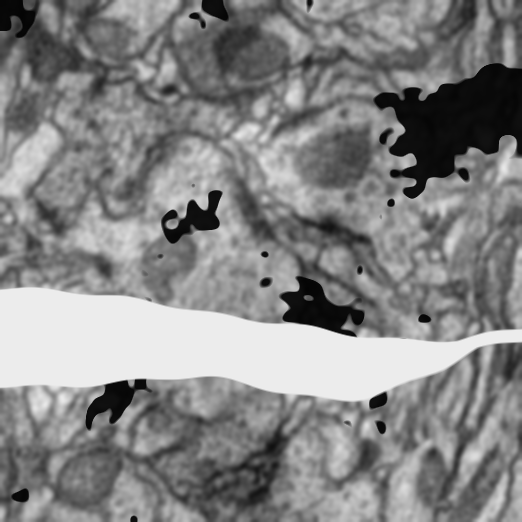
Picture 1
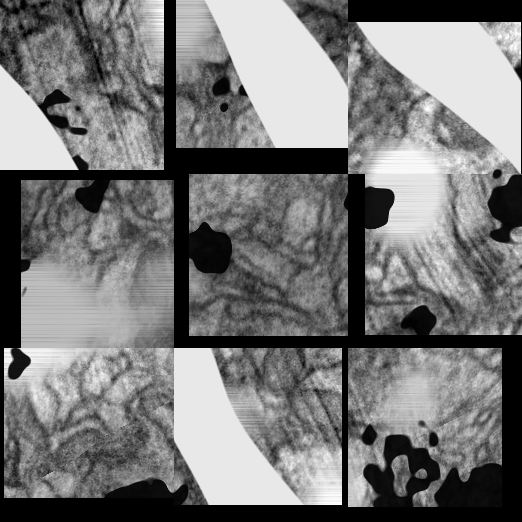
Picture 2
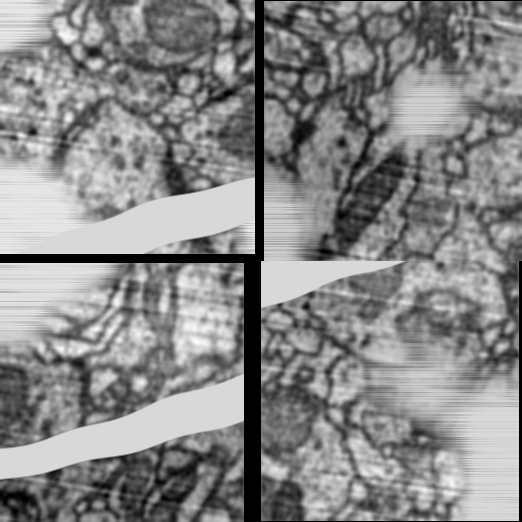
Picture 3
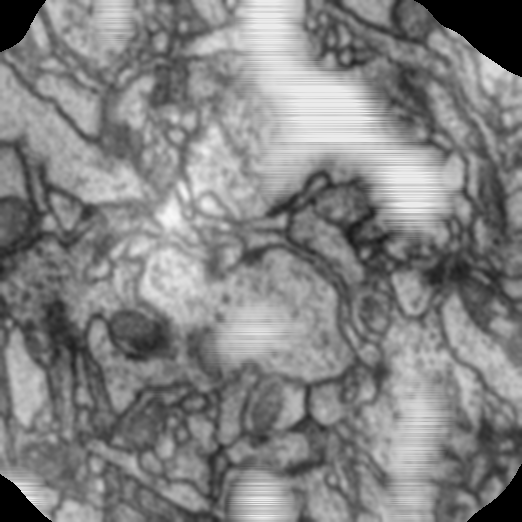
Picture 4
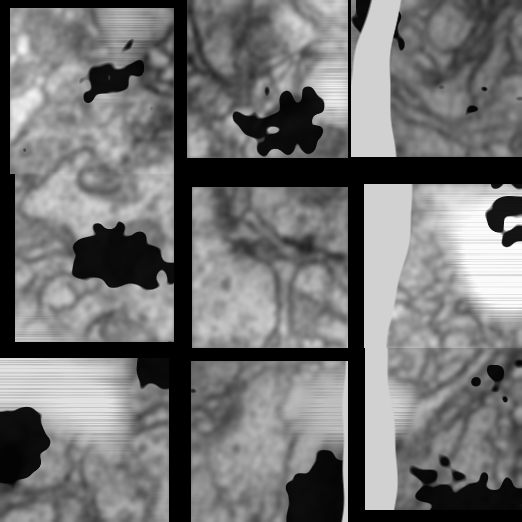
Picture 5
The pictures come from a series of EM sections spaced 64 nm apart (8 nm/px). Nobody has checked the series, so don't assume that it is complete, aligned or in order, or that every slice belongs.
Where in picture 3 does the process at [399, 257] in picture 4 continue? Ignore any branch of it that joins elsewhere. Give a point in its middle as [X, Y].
[314, 82]

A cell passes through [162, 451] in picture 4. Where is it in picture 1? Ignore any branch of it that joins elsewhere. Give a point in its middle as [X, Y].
[64, 400]

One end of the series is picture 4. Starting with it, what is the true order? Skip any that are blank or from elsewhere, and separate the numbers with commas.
4, 2, 5, 1, 3

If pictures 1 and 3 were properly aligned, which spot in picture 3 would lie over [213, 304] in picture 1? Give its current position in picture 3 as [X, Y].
[416, 319]

